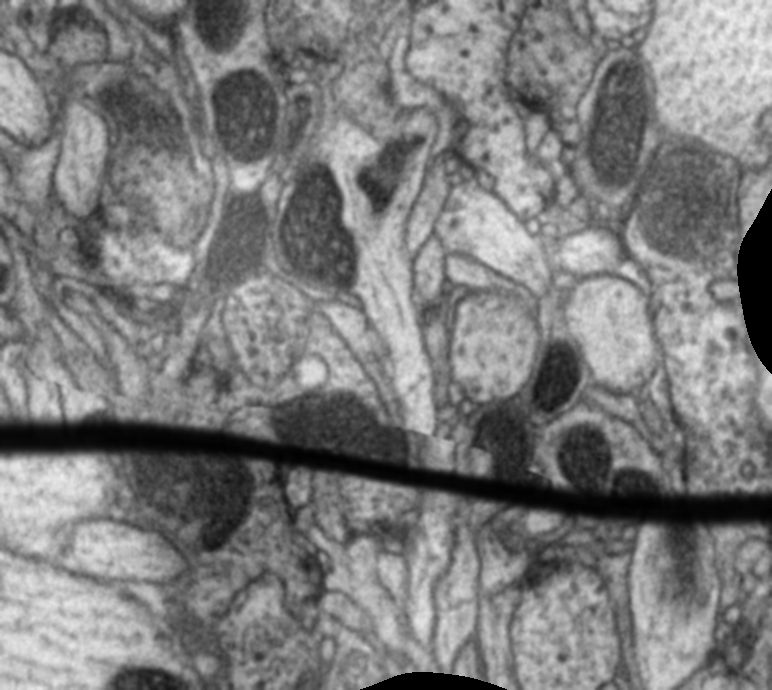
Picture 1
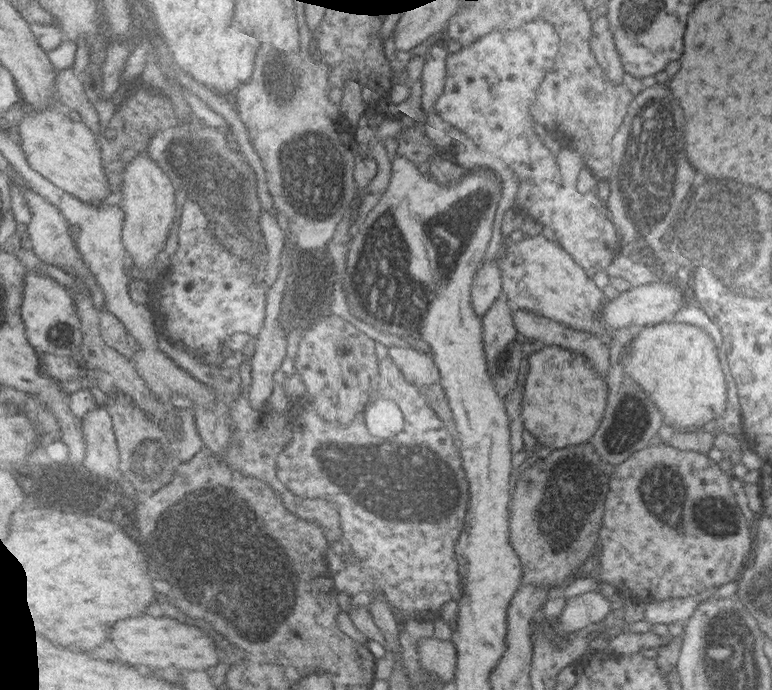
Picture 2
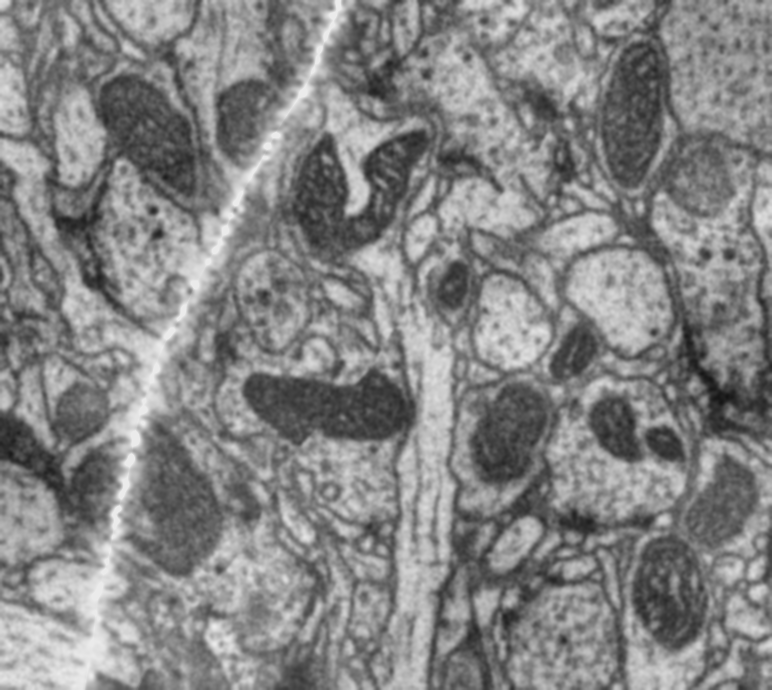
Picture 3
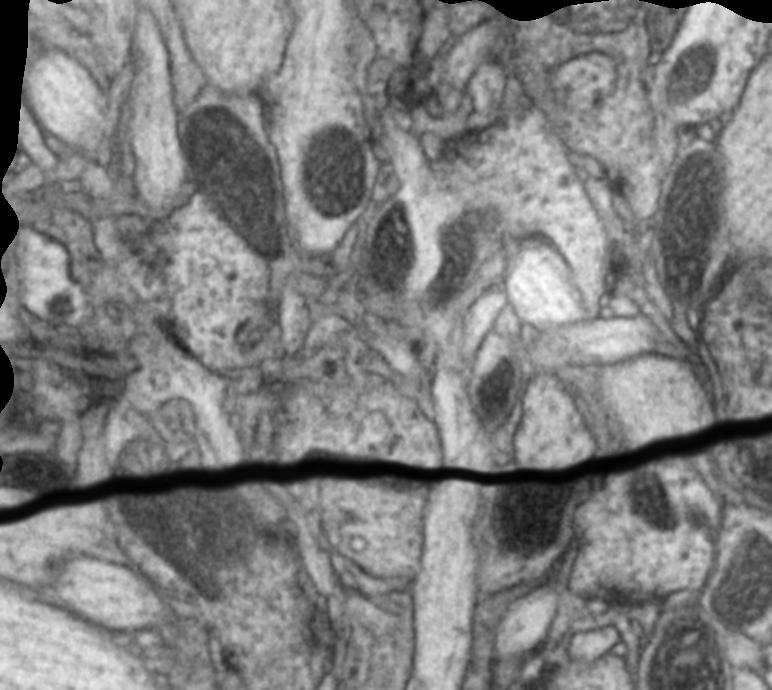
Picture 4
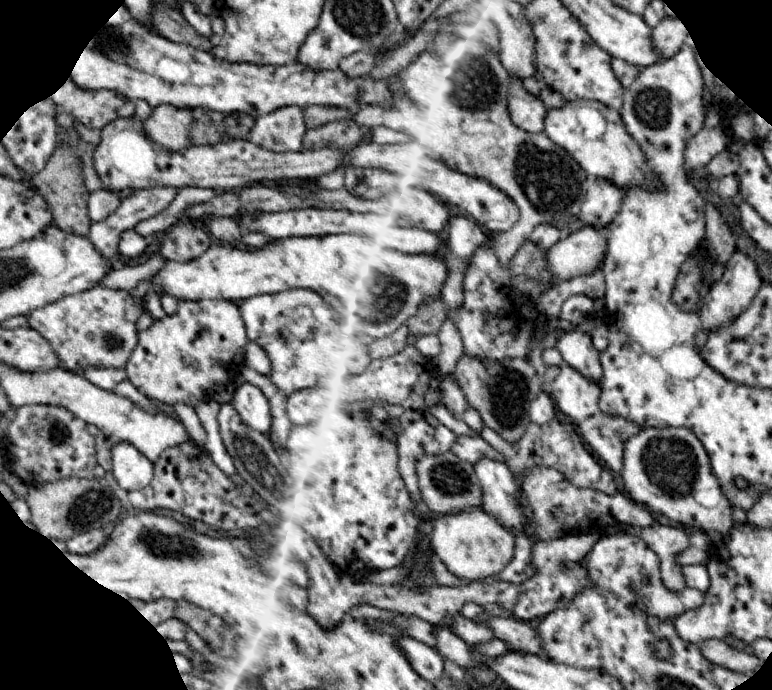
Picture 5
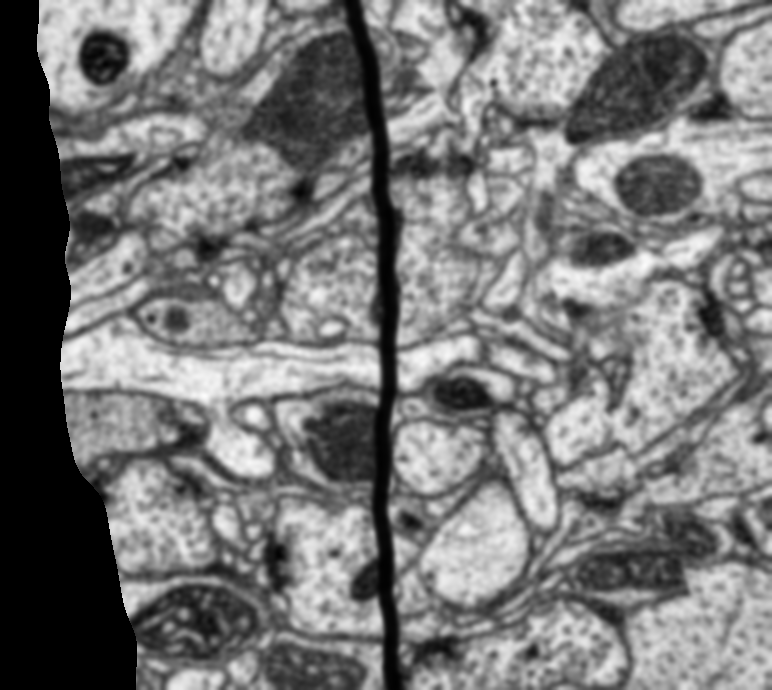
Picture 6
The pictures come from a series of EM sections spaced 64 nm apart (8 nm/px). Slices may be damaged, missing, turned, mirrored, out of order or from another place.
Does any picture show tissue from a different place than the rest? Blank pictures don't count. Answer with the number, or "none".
5

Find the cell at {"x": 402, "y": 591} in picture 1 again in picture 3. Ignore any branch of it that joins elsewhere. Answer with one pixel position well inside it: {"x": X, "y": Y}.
{"x": 367, "y": 567}

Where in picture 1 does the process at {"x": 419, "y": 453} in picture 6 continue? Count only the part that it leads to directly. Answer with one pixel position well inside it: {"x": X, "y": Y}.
{"x": 494, "y": 345}

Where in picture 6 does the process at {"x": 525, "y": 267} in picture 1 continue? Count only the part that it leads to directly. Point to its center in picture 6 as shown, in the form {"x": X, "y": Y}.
{"x": 592, "y": 424}

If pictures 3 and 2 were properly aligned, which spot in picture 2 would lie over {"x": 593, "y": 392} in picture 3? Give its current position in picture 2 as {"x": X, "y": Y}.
{"x": 645, "y": 468}

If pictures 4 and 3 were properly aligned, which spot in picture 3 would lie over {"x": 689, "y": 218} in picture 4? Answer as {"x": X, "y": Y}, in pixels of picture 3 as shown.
{"x": 630, "y": 114}

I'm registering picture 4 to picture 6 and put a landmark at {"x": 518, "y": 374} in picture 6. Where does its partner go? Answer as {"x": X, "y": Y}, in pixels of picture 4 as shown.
{"x": 478, "y": 342}

